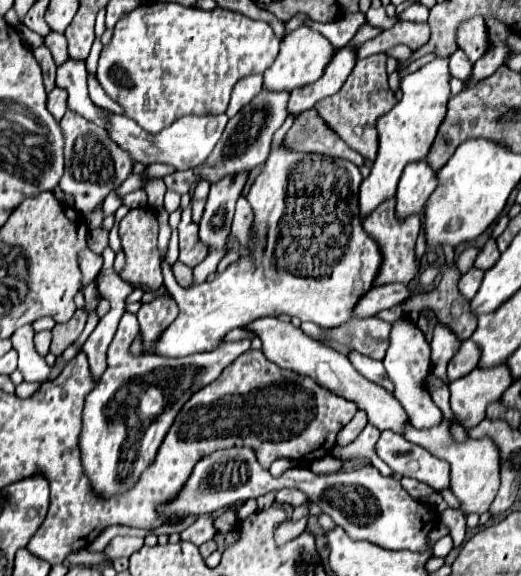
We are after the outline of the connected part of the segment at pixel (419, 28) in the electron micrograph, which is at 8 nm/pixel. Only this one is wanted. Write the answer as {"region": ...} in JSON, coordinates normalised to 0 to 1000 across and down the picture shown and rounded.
{"region":[[[764,33],[756,47],[733,54],[718,68],[702,71],[687,85],[687,102],[699,102],[718,92],[737,92],[760,78],[779,78],[791,89],[818,78],[825,68],[825,47],[821,40],[791,40]]]}

